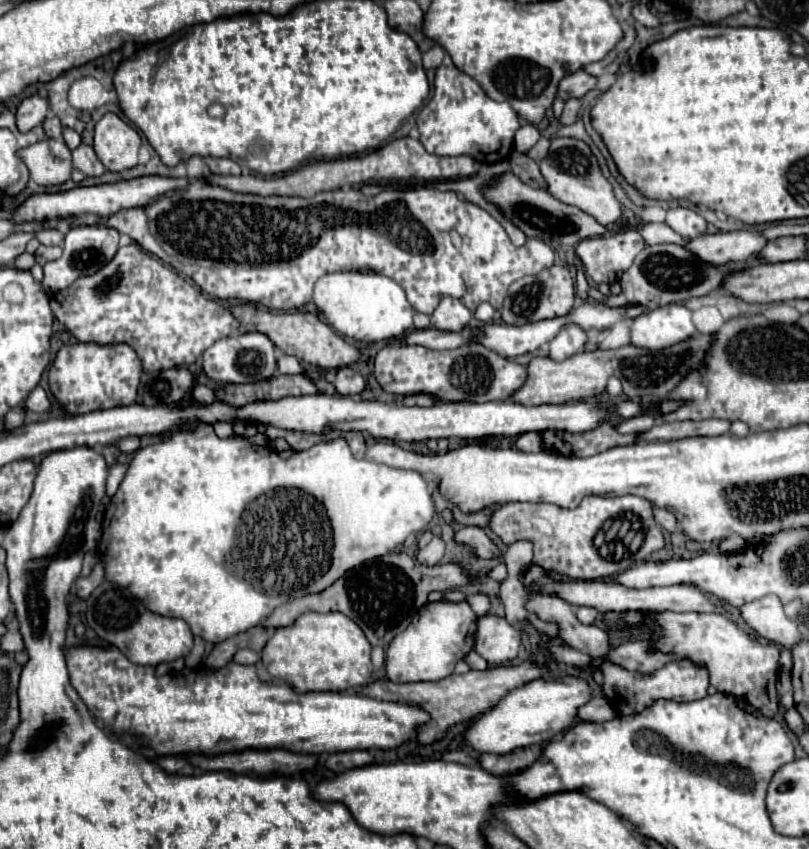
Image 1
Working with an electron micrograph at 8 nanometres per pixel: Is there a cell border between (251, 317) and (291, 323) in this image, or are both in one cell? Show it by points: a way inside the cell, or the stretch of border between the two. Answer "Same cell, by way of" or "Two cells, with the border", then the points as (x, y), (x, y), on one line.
Same cell, by way of (271, 326)

